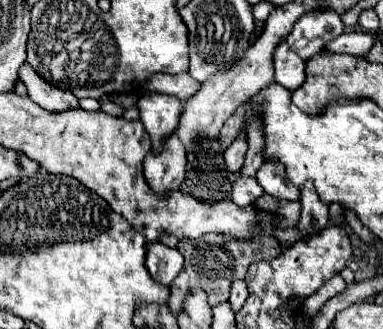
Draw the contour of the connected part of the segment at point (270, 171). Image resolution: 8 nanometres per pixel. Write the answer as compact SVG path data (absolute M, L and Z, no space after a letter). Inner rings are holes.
M276 160L264 162L260 166L260 170L256 172L256 180L260 182L260 186L264 188L266 194L270 194L278 200L292 200L292 202L300 200L300 190L286 180L284 166Z

